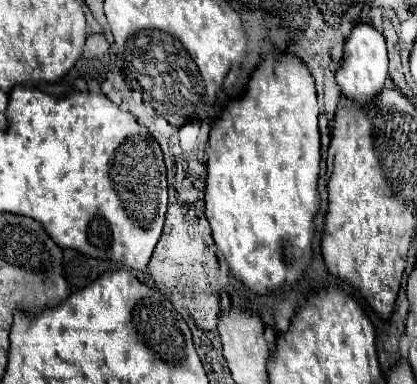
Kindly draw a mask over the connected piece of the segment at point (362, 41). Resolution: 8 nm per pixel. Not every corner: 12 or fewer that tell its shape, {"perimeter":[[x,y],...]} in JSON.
{"perimeter":[[356,23],[336,83],[368,103],[388,75],[384,35]]}

